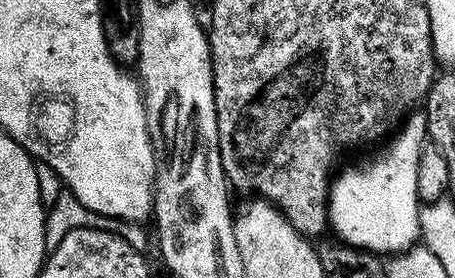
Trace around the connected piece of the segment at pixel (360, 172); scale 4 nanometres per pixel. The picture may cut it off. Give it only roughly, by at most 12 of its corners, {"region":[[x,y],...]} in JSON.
{"region":[[412,112],[372,162],[340,169],[327,200],[338,241],[376,256],[420,241]]}

